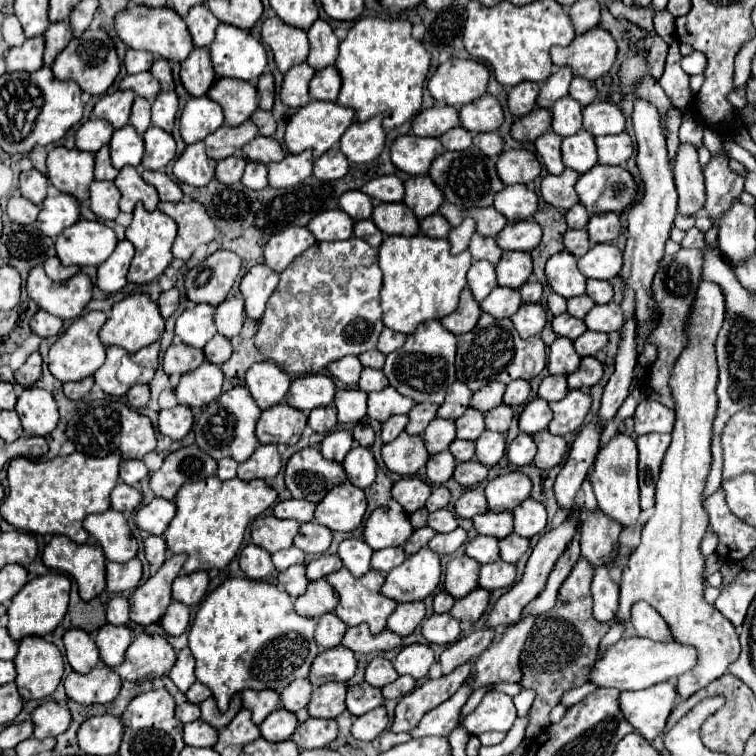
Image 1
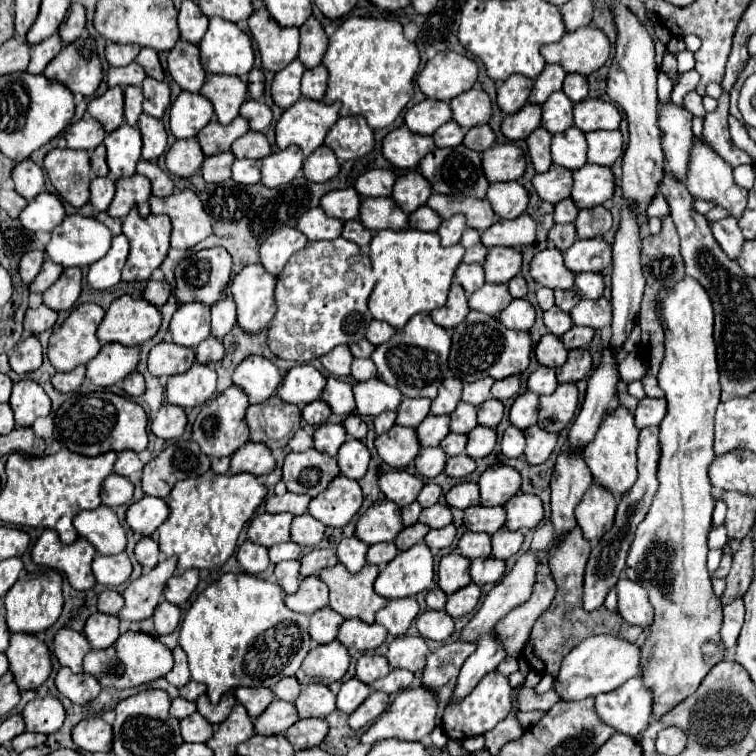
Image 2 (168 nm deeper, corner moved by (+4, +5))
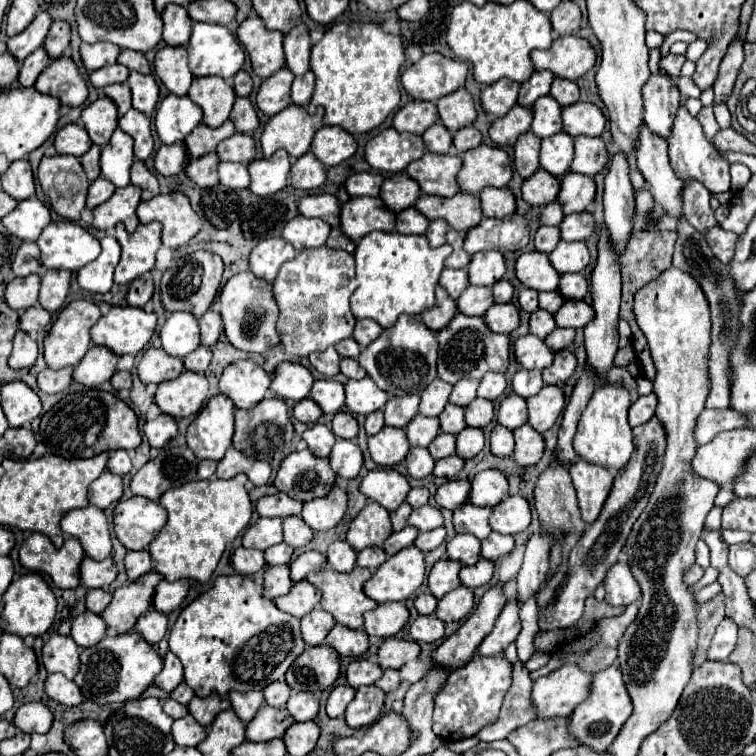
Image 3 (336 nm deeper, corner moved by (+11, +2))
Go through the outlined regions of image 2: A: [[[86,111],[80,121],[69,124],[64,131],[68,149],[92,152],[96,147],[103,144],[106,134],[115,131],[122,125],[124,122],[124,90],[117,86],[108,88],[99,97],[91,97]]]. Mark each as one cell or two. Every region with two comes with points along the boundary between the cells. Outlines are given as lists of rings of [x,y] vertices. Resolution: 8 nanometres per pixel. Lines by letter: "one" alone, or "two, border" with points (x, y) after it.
A: two, border (87, 111), (102, 126), (106, 133)

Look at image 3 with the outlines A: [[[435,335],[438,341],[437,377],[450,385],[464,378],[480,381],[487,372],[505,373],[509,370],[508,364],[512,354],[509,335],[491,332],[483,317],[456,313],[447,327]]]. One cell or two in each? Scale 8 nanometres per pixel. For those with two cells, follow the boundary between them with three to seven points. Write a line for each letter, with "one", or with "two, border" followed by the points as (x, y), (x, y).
A: one

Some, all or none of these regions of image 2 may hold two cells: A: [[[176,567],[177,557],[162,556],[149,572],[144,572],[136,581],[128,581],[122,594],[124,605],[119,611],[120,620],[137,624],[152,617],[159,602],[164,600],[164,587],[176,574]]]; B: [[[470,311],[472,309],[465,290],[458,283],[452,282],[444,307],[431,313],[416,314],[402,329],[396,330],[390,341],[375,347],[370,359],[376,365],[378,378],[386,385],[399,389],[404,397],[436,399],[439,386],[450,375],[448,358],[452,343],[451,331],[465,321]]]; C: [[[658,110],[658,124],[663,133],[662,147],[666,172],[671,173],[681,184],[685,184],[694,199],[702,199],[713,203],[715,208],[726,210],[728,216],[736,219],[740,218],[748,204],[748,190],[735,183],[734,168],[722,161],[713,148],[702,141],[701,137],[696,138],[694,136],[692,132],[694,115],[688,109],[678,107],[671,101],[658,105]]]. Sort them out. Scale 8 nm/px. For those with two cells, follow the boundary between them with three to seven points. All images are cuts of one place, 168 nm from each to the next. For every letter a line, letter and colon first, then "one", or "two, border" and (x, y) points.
A: one
B: two, border (430, 313), (430, 318), (436, 324), (450, 331)
C: two, border (695, 137), (691, 146), (684, 183)

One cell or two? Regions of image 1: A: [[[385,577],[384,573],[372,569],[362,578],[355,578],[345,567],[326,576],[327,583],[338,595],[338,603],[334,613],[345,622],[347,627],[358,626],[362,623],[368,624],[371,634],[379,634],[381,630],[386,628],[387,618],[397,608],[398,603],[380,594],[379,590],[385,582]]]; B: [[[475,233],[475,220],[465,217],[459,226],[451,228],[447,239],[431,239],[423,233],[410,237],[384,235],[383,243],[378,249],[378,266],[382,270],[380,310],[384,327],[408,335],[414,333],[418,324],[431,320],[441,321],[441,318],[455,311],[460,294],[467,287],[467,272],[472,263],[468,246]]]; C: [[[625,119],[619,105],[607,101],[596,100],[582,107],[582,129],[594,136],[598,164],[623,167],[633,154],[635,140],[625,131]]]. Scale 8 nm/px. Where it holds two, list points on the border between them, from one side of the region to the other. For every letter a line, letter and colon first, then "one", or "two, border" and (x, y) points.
A: one
B: two, border (447, 239), (449, 250), (452, 253), (456, 254), (465, 249), (467, 250)
C: two, border (624, 131), (609, 134), (594, 137)

